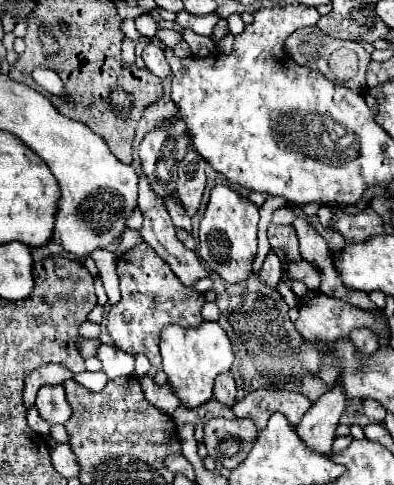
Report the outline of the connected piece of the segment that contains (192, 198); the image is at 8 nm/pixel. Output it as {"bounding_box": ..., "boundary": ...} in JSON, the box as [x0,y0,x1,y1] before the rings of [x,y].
{"bounding_box":[176,149,206,217],"boundary":[[[190,149],[178,165],[176,191],[178,191],[178,199],[182,207],[186,209],[190,217],[194,217],[200,207],[200,199],[202,199],[204,185],[206,185],[204,169],[206,169],[206,161],[194,149]]]}

